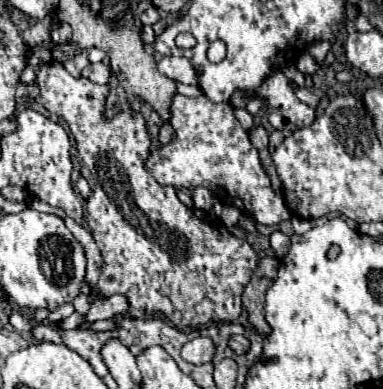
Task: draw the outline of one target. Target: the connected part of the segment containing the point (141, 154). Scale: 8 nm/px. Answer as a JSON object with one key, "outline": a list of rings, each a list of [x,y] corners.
{"outline":[[[43,62],[37,68],[37,82],[41,88],[41,104],[57,118],[69,124],[75,138],[77,160],[81,164],[81,176],[89,182],[93,196],[87,198],[87,226],[101,250],[103,266],[97,288],[103,296],[123,294],[129,304],[137,310],[163,312],[169,322],[177,328],[197,328],[207,322],[235,322],[241,316],[241,294],[247,286],[253,270],[257,268],[259,256],[247,240],[235,238],[219,220],[203,210],[187,208],[175,194],[173,186],[161,186],[155,182],[153,174],[147,170],[145,162],[149,158],[149,132],[141,112],[123,110],[111,120],[105,114],[105,100],[109,86],[93,84],[87,78],[71,76],[61,64]]]}

